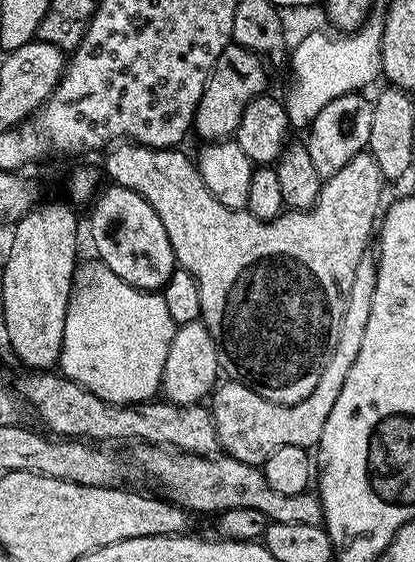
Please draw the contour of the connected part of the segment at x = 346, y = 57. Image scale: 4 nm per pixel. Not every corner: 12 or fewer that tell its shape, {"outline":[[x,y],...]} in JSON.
{"outline":[[384,20],[313,31],[289,53],[283,97],[308,128],[336,97],[382,76]]}

